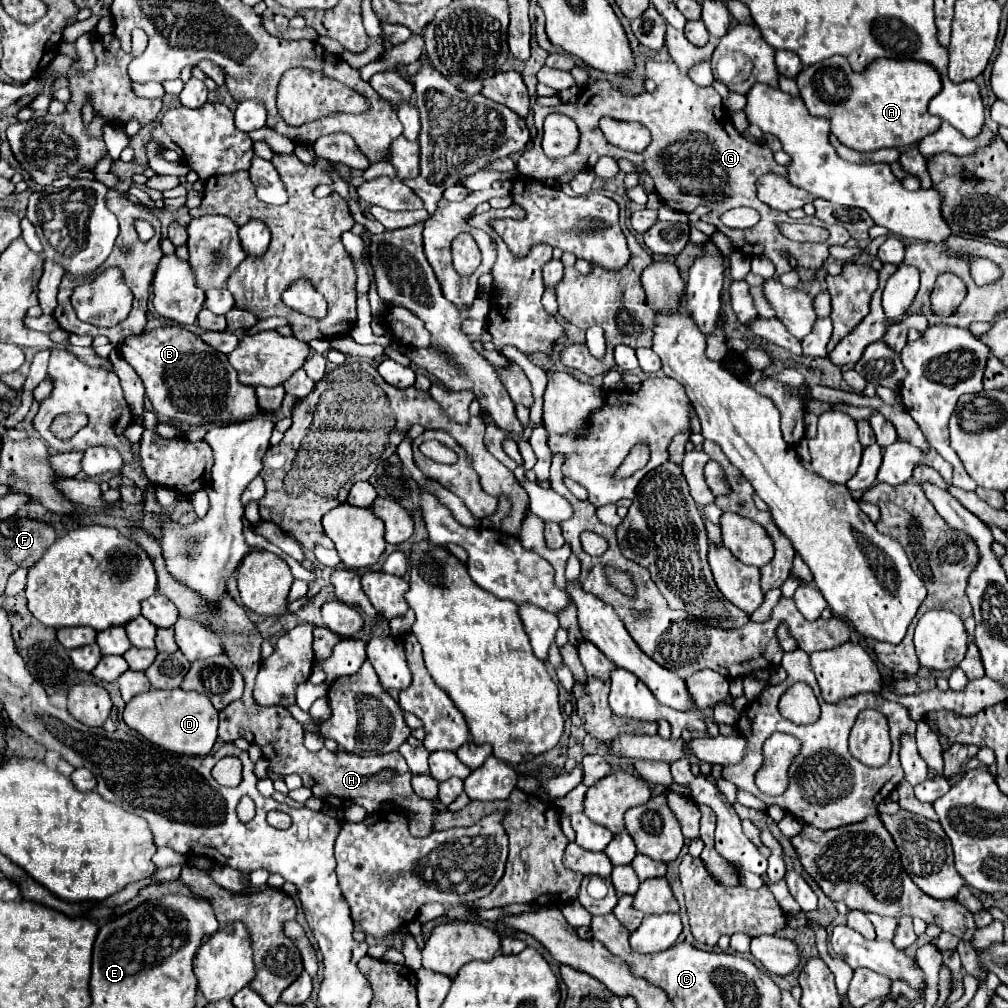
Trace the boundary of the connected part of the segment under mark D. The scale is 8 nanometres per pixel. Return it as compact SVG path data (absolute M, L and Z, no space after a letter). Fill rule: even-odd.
M150 689L132 697L124 709L124 721L130 729L144 735L150 743L178 753L204 757L216 743L218 711L212 707L206 695L184 689Z

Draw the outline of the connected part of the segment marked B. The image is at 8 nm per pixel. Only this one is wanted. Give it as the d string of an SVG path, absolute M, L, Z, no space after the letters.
M182 325L158 327L150 333L134 335L120 345L120 353L136 369L146 387L146 395L162 419L174 419L188 425L224 425L250 419L260 411L260 407L256 407L254 387L238 383L236 371L226 355L204 345L198 335Z

